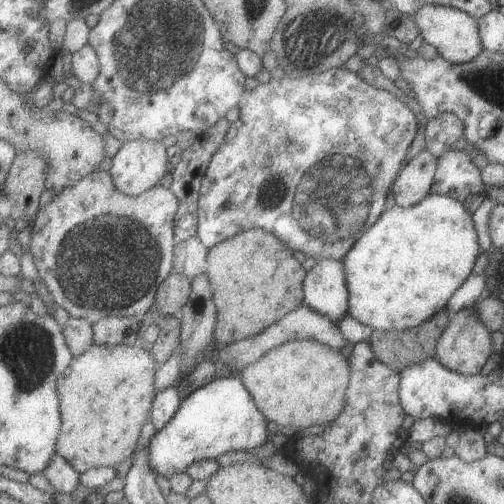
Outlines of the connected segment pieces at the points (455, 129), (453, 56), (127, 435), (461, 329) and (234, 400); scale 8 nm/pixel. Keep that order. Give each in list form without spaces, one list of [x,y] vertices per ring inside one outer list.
[[[444,112],[428,120],[424,134],[425,148],[442,157],[459,138],[464,138],[465,123],[457,114]]]
[[[427,4],[415,14],[415,22],[421,30],[423,40],[436,46],[437,50],[455,64],[471,62],[484,51],[478,19],[472,14],[457,10],[453,6]]]
[[[95,343],[95,346],[85,352],[83,356],[75,356],[71,366],[67,366],[67,370],[62,374],[59,380],[59,394],[61,394],[61,406],[63,406],[62,418],[62,436],[59,437],[58,453],[77,470],[83,474],[89,472],[89,470],[101,467],[117,468],[119,464],[126,460],[126,458],[132,457],[137,450],[137,444],[139,444],[139,438],[141,438],[141,432],[143,432],[143,426],[145,422],[151,420],[152,409],[154,408],[154,398],[157,394],[156,378],[160,375],[159,364],[155,360],[154,354],[151,354],[143,344],[132,347],[129,345],[115,345],[115,346],[99,346]]]
[[[474,306],[461,309],[458,313],[452,313],[450,325],[443,333],[442,340],[438,344],[439,359],[447,368],[460,372],[467,376],[481,374],[483,366],[493,354],[493,336],[491,331],[479,318]]]
[[[240,375],[216,378],[189,394],[175,418],[152,436],[148,444],[149,464],[170,481],[174,474],[187,473],[195,463],[215,460],[227,452],[250,452],[274,437],[267,429],[267,421]]]

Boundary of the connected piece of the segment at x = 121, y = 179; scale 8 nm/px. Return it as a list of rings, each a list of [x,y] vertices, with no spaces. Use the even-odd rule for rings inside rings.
[[[141,139],[123,144],[111,158],[109,171],[119,190],[137,197],[159,186],[171,169],[167,146],[161,141]]]

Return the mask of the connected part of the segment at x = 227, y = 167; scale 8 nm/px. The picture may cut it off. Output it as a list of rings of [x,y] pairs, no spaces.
[[[342,67],[302,79],[287,78],[286,75],[282,75],[279,78],[272,78],[268,83],[259,83],[254,89],[249,89],[244,93],[240,102],[241,118],[235,124],[231,123],[231,130],[229,130],[225,142],[221,144],[221,148],[217,150],[217,154],[213,156],[209,170],[206,172],[205,180],[203,180],[198,212],[199,238],[205,243],[205,246],[211,248],[211,246],[215,246],[215,244],[219,244],[219,242],[223,242],[223,240],[227,240],[231,236],[234,237],[242,232],[257,229],[257,226],[259,226],[259,228],[263,228],[267,232],[277,234],[293,250],[303,252],[306,257],[310,256],[316,261],[321,259],[344,261],[347,258],[347,254],[353,250],[353,246],[357,244],[357,241],[363,238],[363,234],[367,234],[367,230],[386,212],[388,205],[392,202],[391,198],[395,182],[399,180],[399,176],[401,176],[408,163],[405,161],[407,152],[409,152],[415,136],[419,136],[417,135],[419,122],[415,112],[399,99],[387,90],[373,88],[365,78],[361,78],[356,72],[344,70]]]

